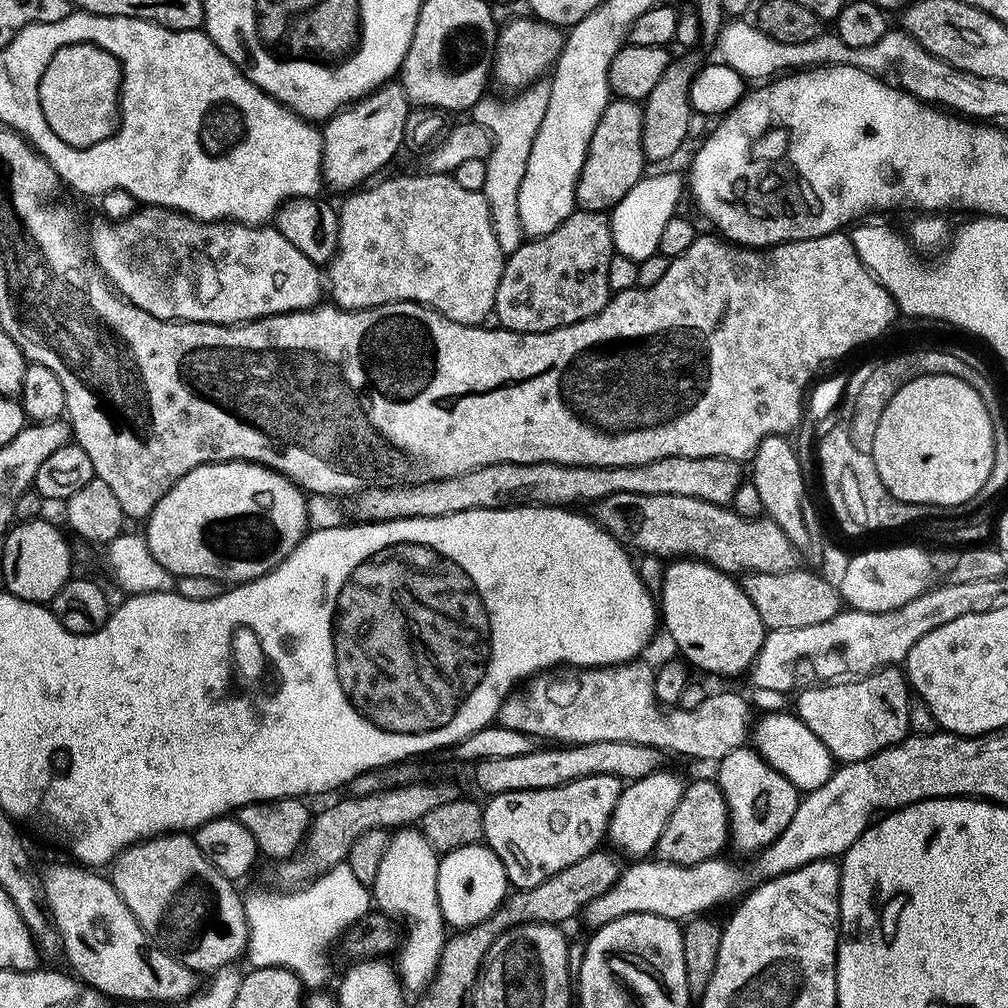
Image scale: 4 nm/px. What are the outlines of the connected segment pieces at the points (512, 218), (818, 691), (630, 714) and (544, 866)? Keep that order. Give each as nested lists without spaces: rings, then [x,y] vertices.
[[[531,83],[513,96],[516,97],[506,101],[505,104],[500,100],[481,98],[470,110],[471,119],[488,129],[493,139],[492,150],[488,153],[488,159],[484,161],[486,182],[483,194],[490,206],[490,218],[494,226],[494,234],[498,238],[498,246],[505,254],[512,253],[522,243],[517,206],[518,190],[526,174],[530,146],[534,146],[534,138],[538,134],[538,126],[542,126],[542,118],[546,118],[546,106],[550,106],[550,83]]]
[[[899,667],[878,668],[867,676],[816,687],[820,688],[808,688],[797,698],[794,712],[802,723],[818,734],[837,761],[852,764],[855,760],[865,760],[893,748],[909,735],[910,685]]]
[[[637,658],[606,668],[586,668],[579,674],[572,670],[545,670],[508,693],[500,705],[499,727],[560,746],[630,742],[711,762],[720,761],[730,750],[741,747],[747,736],[749,739],[753,716],[738,693],[713,691],[694,710],[682,710],[679,706],[665,710],[654,694],[653,665],[642,661]]]
[[[598,774],[550,790],[500,792],[483,805],[484,840],[498,854],[513,889],[533,888],[601,847],[622,791],[619,776]]]

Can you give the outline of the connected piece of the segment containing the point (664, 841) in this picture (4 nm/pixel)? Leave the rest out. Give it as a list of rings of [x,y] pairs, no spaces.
[[[708,778],[696,780],[685,787],[674,814],[670,814],[670,822],[666,822],[666,830],[662,830],[662,838],[658,838],[654,852],[661,861],[669,864],[697,864],[719,857],[729,840],[728,807],[720,785],[715,779]]]

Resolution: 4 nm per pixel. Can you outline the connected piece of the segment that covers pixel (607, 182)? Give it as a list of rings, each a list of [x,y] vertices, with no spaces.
[[[609,99],[606,110],[594,126],[594,134],[582,162],[576,182],[576,208],[585,212],[607,213],[616,207],[645,175],[646,161],[642,150],[643,107],[635,100]]]

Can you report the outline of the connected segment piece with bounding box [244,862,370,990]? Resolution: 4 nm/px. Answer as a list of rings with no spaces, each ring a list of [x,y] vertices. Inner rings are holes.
[[[345,862],[334,866],[329,872],[323,872],[318,879],[310,884],[297,887],[295,890],[280,890],[284,892],[256,892],[252,897],[247,897],[244,900],[244,913],[248,915],[248,951],[247,959],[252,959],[250,962],[252,968],[288,968],[303,982],[305,989],[320,990],[325,987],[324,984],[328,980],[328,956],[324,951],[328,947],[335,945],[340,937],[348,931],[348,927],[352,924],[357,924],[364,916],[370,912],[370,888],[369,885],[358,882],[358,878],[354,878],[354,870],[350,870],[350,866]]]

